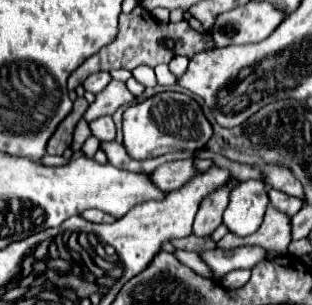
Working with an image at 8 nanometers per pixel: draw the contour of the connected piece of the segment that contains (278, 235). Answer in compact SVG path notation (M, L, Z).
M271 205L267 207L262 226L246 238L238 238L234 234L226 234L216 246L222 250L234 250L238 246L262 246L270 252L284 252L290 244L290 216L274 209Z

